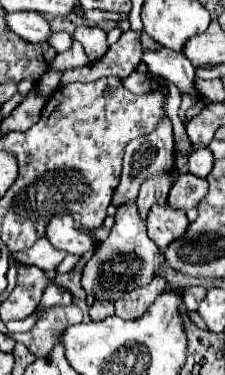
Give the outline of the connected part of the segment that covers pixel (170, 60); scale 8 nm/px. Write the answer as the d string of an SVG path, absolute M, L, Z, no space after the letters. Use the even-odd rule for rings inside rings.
M166 47L162 49L144 49L142 61L140 61L150 75L162 77L170 83L174 83L184 93L198 93L192 85L194 81L194 67L192 63L180 55L178 51L170 51Z

